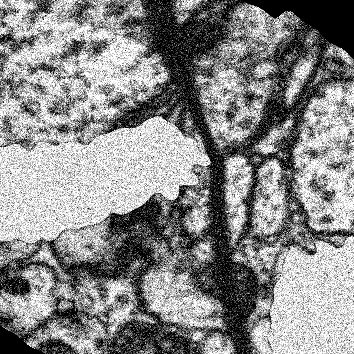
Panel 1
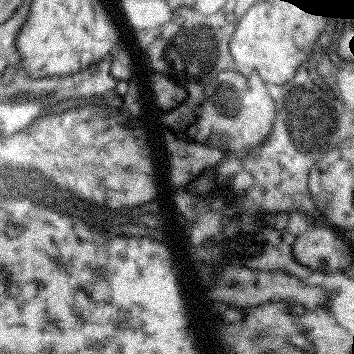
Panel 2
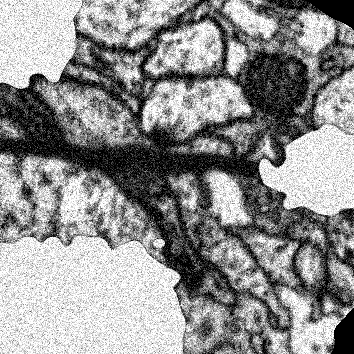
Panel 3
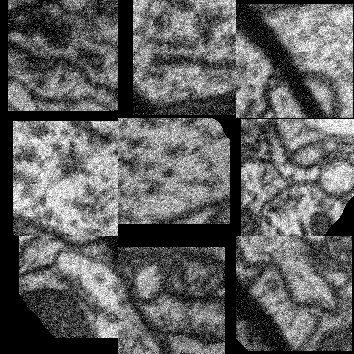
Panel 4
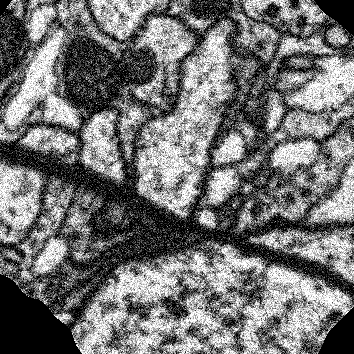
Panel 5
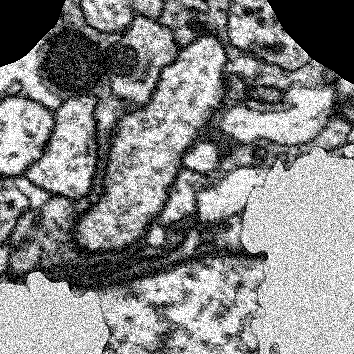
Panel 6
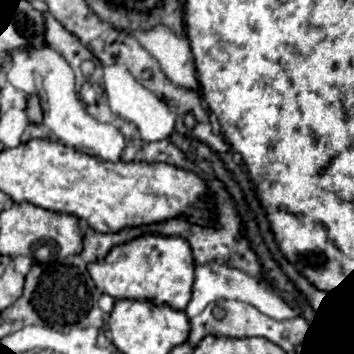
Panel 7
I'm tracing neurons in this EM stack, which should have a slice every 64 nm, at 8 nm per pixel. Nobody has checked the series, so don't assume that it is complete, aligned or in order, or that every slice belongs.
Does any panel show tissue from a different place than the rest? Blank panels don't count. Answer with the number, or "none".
none

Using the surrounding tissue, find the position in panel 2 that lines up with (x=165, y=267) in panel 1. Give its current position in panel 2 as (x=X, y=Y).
(x=239, y=156)

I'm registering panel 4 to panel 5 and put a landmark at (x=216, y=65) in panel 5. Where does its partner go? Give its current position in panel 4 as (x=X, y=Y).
(x=326, y=289)

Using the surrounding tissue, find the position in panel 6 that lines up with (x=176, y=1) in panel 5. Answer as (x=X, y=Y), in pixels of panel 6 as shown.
(x=167, y=13)

